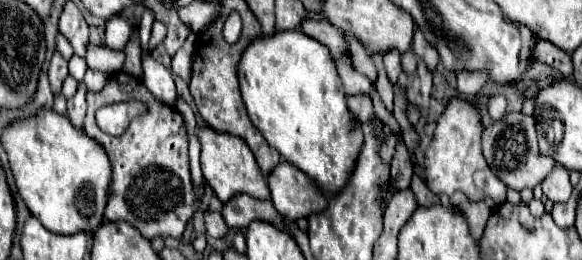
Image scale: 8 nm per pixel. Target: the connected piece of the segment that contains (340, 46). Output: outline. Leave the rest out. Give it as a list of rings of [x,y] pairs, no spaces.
[[[302,21],[300,29],[302,29],[306,35],[310,35],[310,37],[314,37],[314,39],[326,45],[326,47],[332,51],[332,57],[334,57],[334,59],[336,59],[338,55],[342,55],[342,53],[348,53],[351,56],[347,43],[347,34],[331,25],[328,21]]]

